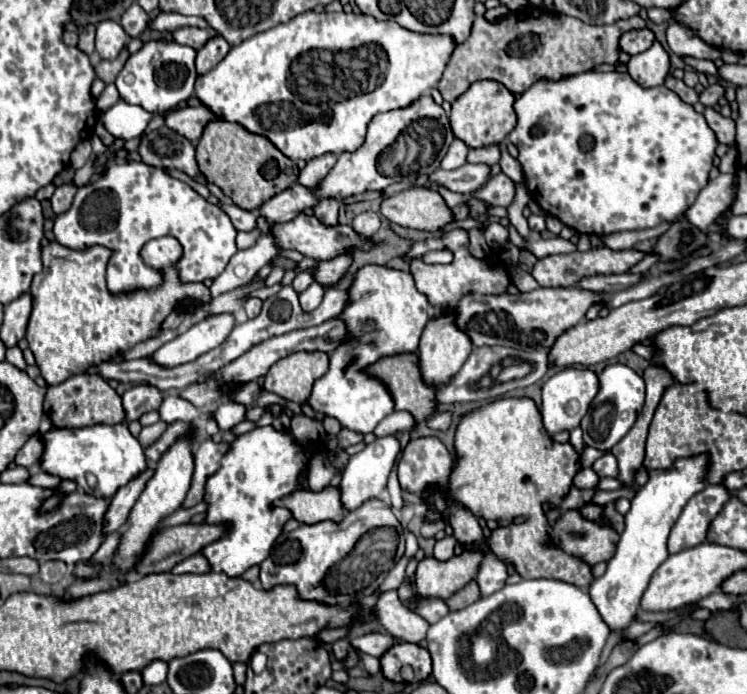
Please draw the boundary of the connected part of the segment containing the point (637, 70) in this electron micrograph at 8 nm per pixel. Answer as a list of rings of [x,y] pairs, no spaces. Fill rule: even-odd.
[[[655,40],[649,50],[631,56],[627,68],[635,82],[643,86],[659,86],[665,82],[665,76],[669,72],[669,54],[661,42]]]

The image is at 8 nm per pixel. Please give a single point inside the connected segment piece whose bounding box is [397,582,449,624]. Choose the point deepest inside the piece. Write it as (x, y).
(432, 609)

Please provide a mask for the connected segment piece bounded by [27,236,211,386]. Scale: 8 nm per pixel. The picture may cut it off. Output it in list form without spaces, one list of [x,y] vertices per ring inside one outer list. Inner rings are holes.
[[[173,236],[149,240],[141,248],[143,262],[163,276],[157,288],[111,294],[105,284],[105,266],[111,254],[105,246],[91,246],[81,252],[51,242],[43,248],[43,270],[31,284],[33,312],[27,326],[27,340],[35,364],[49,386],[61,384],[73,374],[85,374],[91,366],[109,362],[119,356],[119,352],[131,350],[137,342],[157,336],[163,320],[179,308],[185,298],[197,304],[211,302],[211,292],[203,282],[181,282],[175,264],[181,260],[183,248]]]

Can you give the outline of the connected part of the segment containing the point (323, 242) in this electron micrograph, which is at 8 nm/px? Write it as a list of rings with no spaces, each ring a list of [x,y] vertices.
[[[303,212],[285,224],[271,224],[269,236],[273,236],[273,242],[279,250],[297,250],[303,256],[309,256],[315,260],[331,260],[333,256],[337,256],[337,252],[341,252],[341,248],[345,248],[345,244],[353,244],[353,248],[371,246],[369,240],[361,240],[361,236],[357,236],[351,226],[339,224],[337,228],[325,228],[317,218],[307,216]]]

